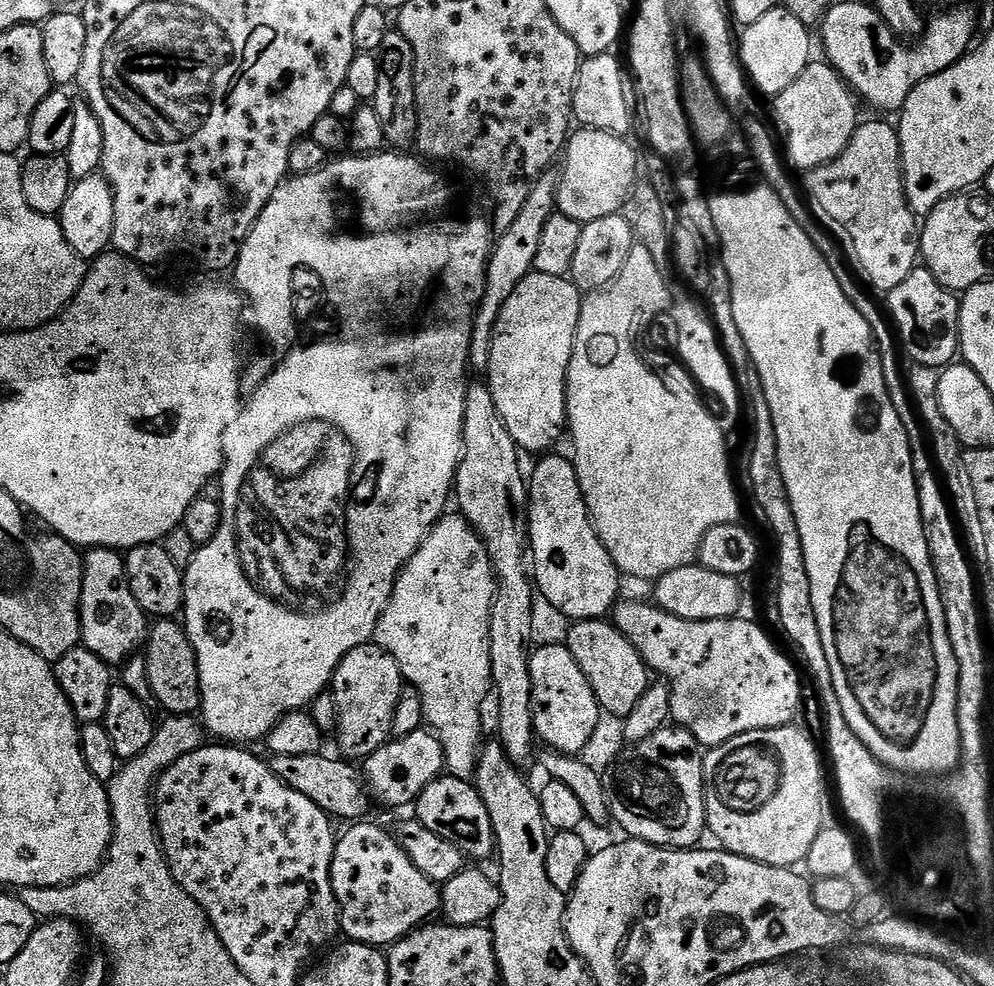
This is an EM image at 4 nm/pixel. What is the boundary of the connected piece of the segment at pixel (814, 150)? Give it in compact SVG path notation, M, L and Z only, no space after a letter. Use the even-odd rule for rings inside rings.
M808 63L806 70L802 70L802 74L798 74L798 78L794 78L794 82L774 98L777 124L775 127L778 132L780 127L779 135L782 137L787 163L793 169L796 167L800 174L807 174L812 169L820 168L839 158L852 141L852 135L858 127L857 97L831 64L816 63Z

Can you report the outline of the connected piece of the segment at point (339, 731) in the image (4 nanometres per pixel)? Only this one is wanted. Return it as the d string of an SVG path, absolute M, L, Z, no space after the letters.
M375 642L358 646L342 658L330 685L330 694L338 710L334 739L340 743L345 757L360 762L388 743L392 736L394 710L398 710L398 698L405 686L398 662Z

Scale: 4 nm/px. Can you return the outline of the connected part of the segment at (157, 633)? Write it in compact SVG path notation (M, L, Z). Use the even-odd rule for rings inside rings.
M172 618L157 619L151 625L143 658L148 667L150 690L155 703L160 703L173 717L191 717L200 706L200 683L196 651L184 630L183 623Z

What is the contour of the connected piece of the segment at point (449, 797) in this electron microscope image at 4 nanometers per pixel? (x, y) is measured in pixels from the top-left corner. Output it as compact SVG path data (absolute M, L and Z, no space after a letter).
M439 776L416 799L414 805L415 819L419 820L426 830L434 830L438 838L446 838L446 842L454 842L458 850L472 862L493 859L496 851L496 835L490 822L490 814L478 794L472 780L463 780L457 776Z

